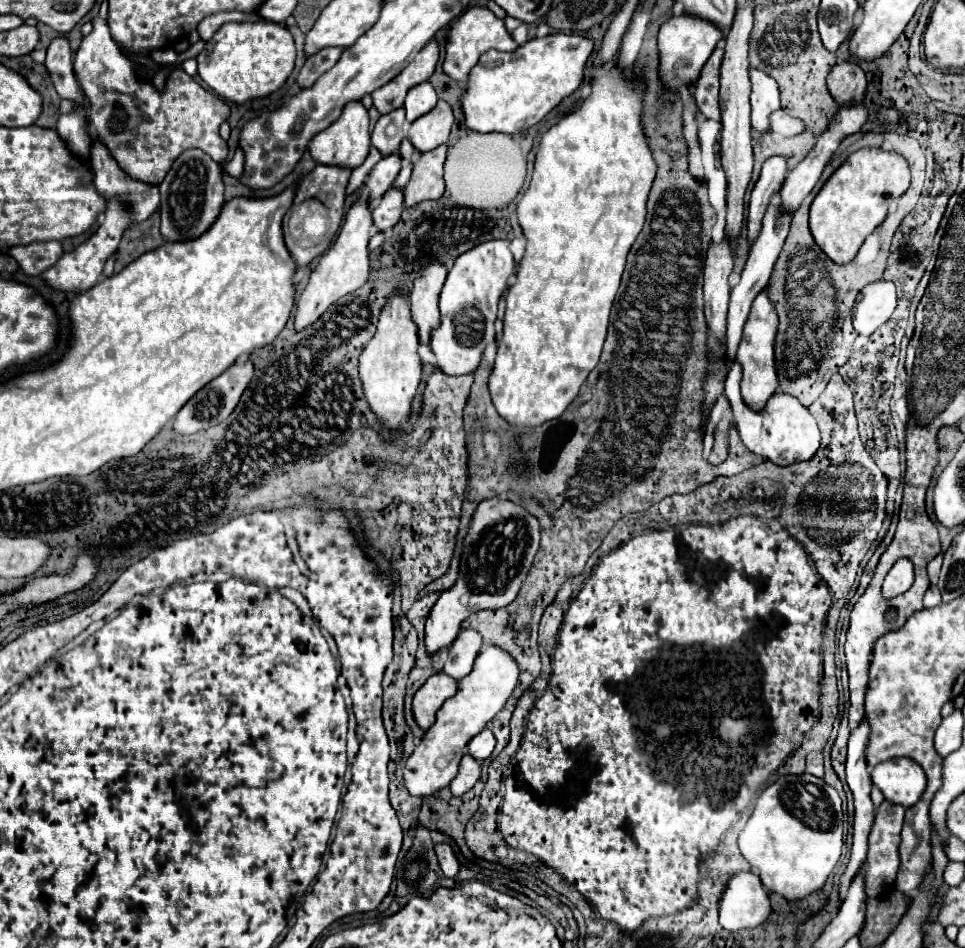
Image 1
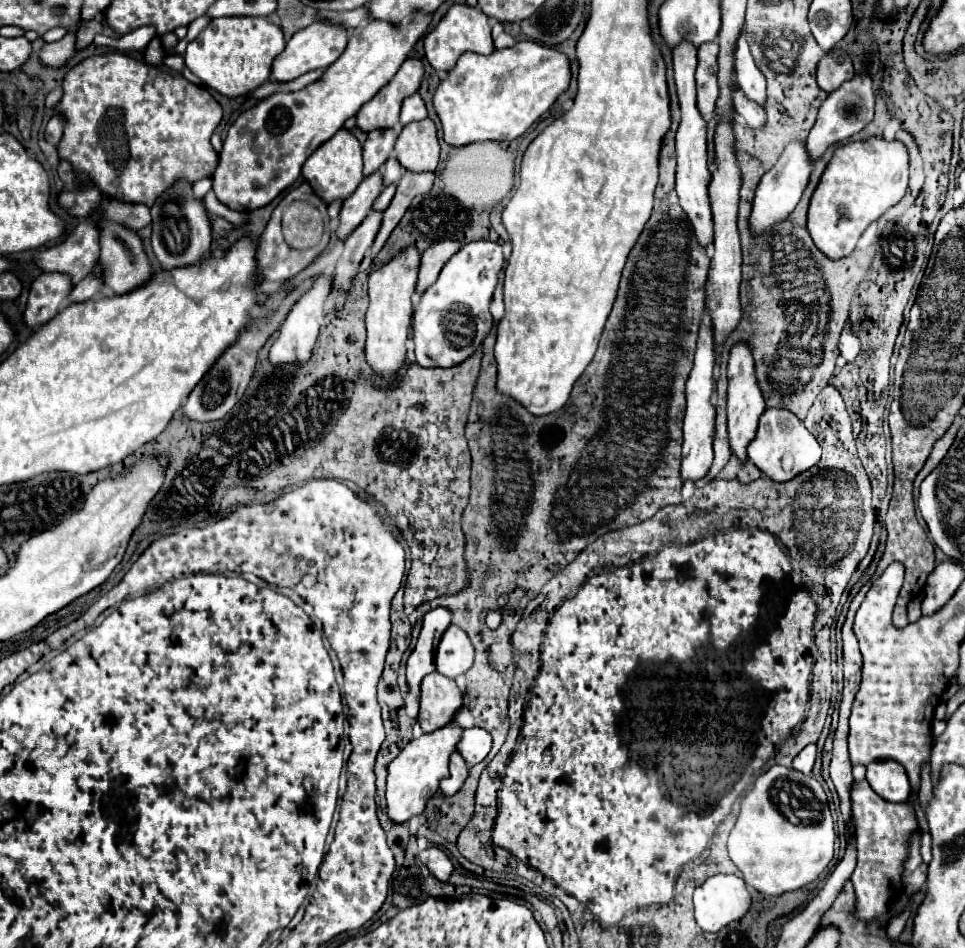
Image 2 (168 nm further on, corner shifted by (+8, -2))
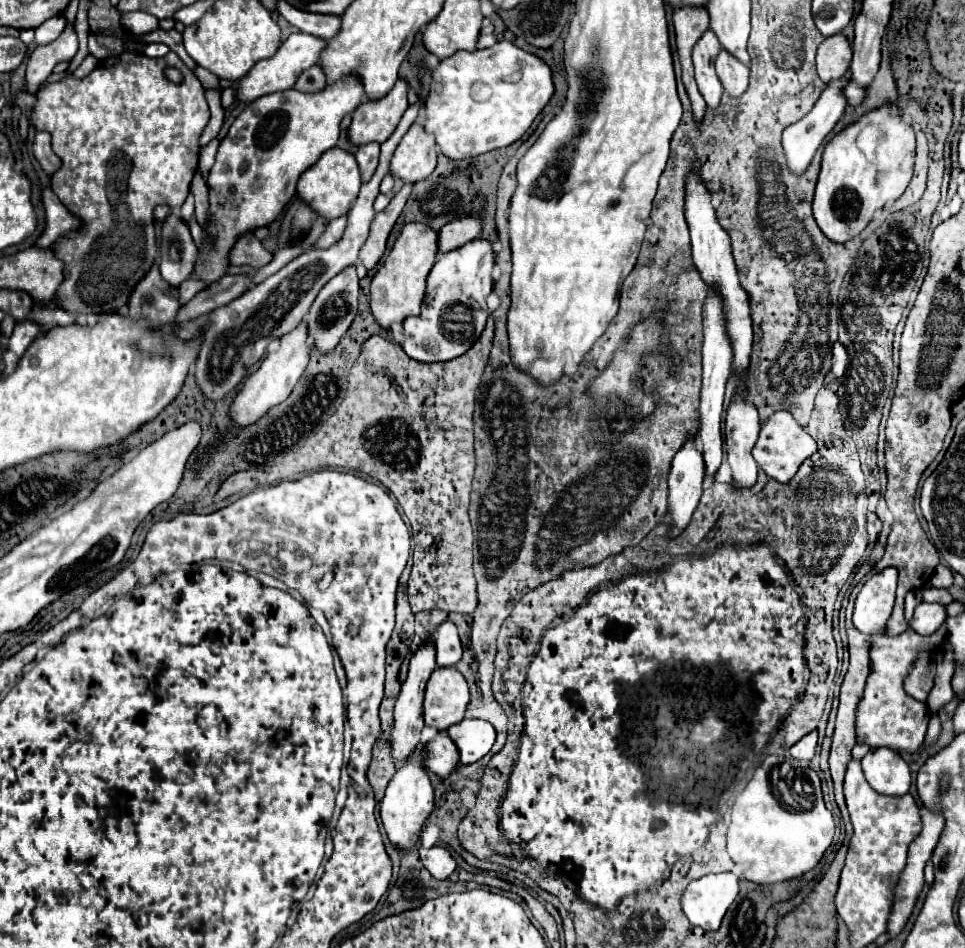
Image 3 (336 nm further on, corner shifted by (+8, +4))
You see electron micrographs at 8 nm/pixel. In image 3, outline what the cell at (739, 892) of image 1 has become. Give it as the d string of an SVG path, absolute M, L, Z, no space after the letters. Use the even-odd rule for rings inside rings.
M716 873L692 881L686 887L680 903L684 915L694 927L716 931L736 895L738 877L734 873Z

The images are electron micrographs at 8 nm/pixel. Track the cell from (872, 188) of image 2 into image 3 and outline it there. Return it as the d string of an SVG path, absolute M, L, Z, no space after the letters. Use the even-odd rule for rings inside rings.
M886 103L836 133L822 153L822 169L814 195L814 217L824 235L836 243L856 237L888 201L898 199L914 169L916 139L910 123L904 123L898 111Z

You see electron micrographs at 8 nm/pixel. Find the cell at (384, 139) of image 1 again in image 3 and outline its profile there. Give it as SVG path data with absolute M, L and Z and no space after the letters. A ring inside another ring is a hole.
M362 145L356 153L356 161L362 173L362 183L368 183L370 177L374 175L378 167L378 155L380 155L380 145Z

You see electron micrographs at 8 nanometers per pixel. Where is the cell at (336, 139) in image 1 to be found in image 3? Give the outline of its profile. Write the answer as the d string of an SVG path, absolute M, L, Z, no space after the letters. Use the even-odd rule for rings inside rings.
M334 147L334 149L328 149L320 157L320 161L316 165L312 165L312 169L308 169L300 177L300 181L298 181L298 199L302 203L306 203L318 217L324 217L324 219L332 221L332 219L338 219L338 217L342 217L350 211L352 203L358 197L360 185L362 185L360 169L356 165L354 155Z

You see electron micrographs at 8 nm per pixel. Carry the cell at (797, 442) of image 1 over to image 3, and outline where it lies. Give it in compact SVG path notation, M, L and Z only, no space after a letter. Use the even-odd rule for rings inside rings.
M788 411L774 413L768 421L762 423L760 437L752 449L758 467L778 483L788 483L796 475L804 459L808 459L812 453L816 453L816 441L794 421L794 417Z

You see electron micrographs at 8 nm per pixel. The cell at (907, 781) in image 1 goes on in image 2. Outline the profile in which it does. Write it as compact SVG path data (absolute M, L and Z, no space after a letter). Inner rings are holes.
M892 759L868 765L866 779L870 787L890 803L904 803L910 795L910 781L904 767Z

